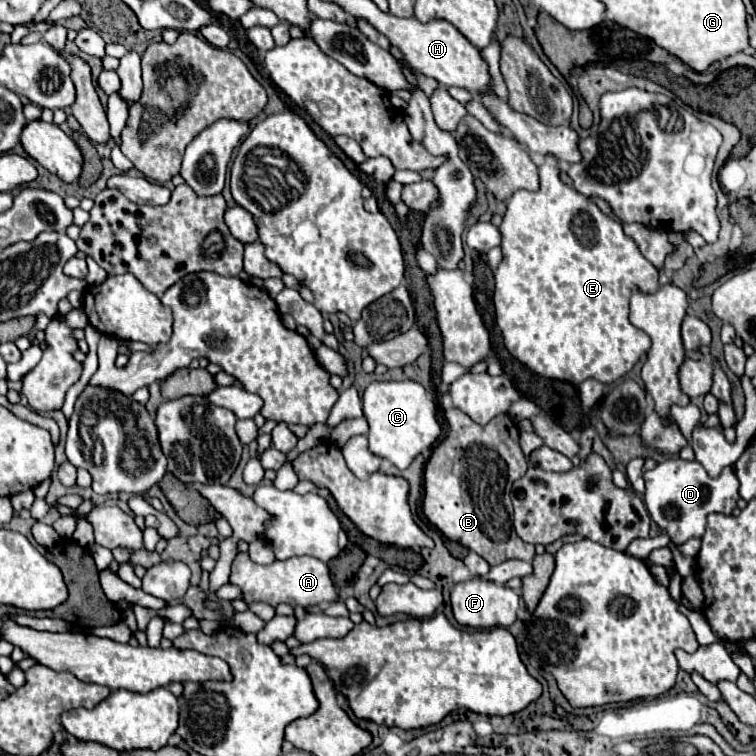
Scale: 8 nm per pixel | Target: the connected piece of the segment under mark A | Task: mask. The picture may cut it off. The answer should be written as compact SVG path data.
M238 552L232 562L230 584L236 584L242 590L246 604L266 602L270 606L278 606L280 602L286 602L290 606L314 606L314 604L322 604L322 602L334 602L338 596L338 592L332 584L328 566L314 556L276 560L270 566L260 566L260 564L252 562L248 554Z

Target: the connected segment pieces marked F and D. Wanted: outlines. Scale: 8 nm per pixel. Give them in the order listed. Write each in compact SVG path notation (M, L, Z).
M474 578L474 580L454 584L452 594L450 594L450 604L452 604L456 622L462 626L472 626L472 628L504 626L508 628L516 620L516 612L520 608L520 596L502 584L484 582L480 578Z
M666 460L654 470L646 472L646 492L644 504L652 520L668 532L668 536L682 544L690 538L700 538L706 528L708 512L730 514L738 502L738 478L732 468L724 468L718 478L710 478L700 462L686 460Z

